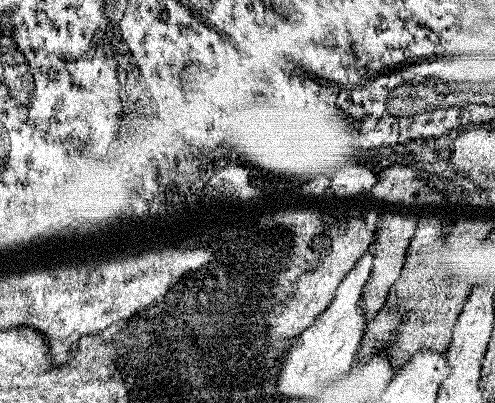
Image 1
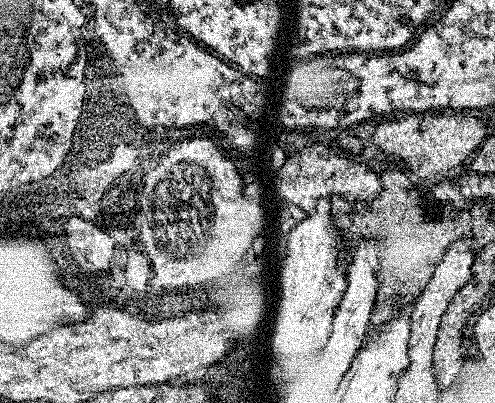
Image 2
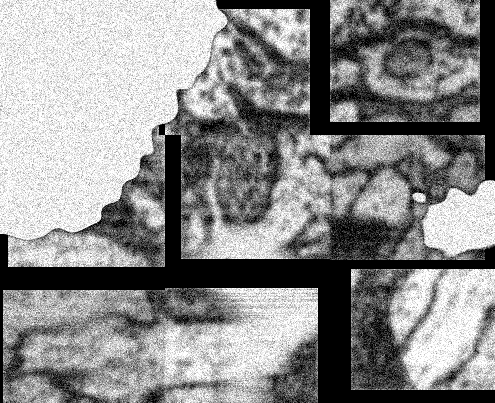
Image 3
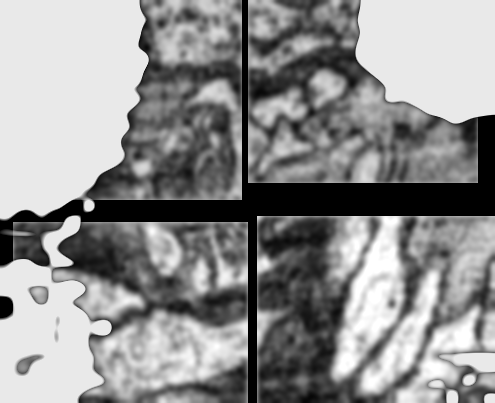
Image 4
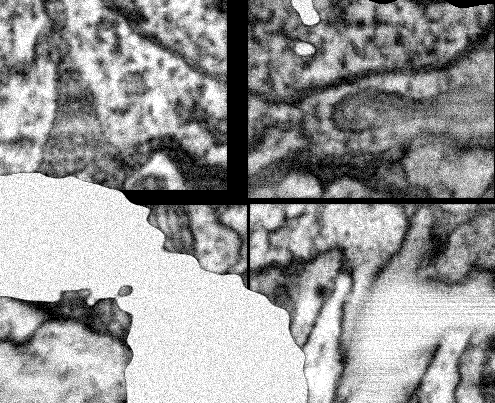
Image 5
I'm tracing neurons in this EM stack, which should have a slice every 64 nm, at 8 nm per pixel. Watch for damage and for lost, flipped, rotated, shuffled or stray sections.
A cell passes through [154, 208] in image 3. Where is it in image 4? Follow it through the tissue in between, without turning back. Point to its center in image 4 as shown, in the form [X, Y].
[165, 250]

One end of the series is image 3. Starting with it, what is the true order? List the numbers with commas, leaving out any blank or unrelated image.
3, 2, 4, 5, 1

